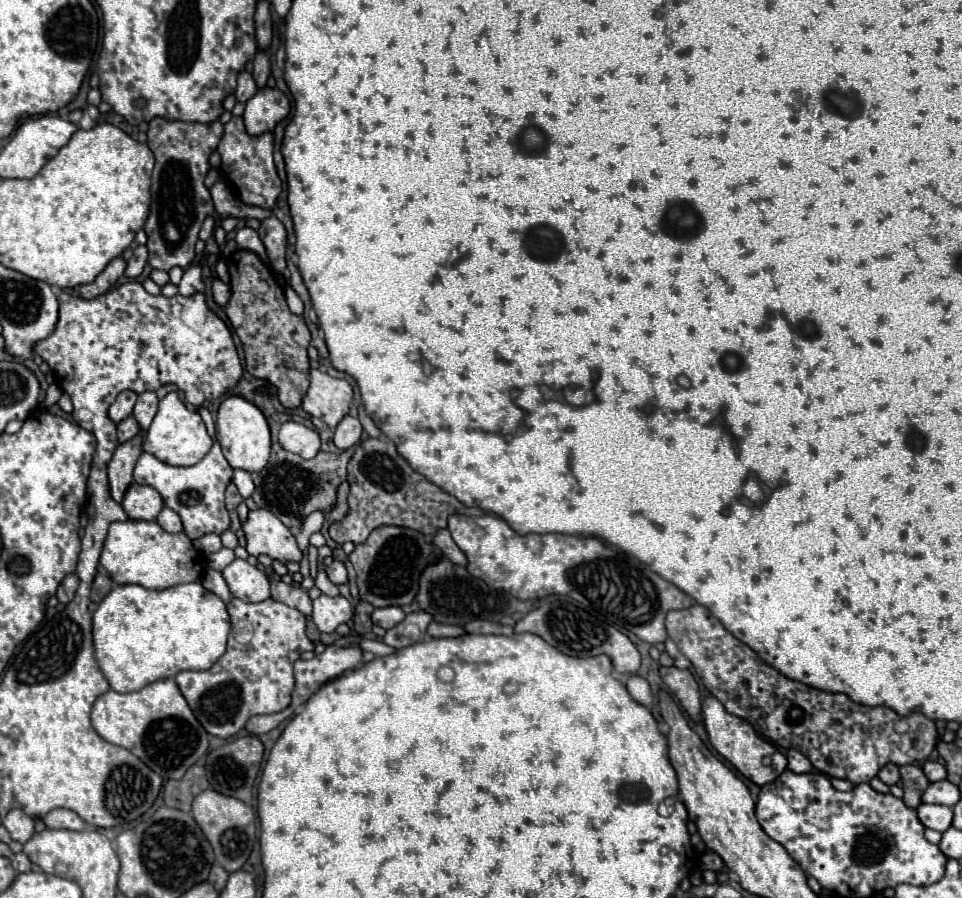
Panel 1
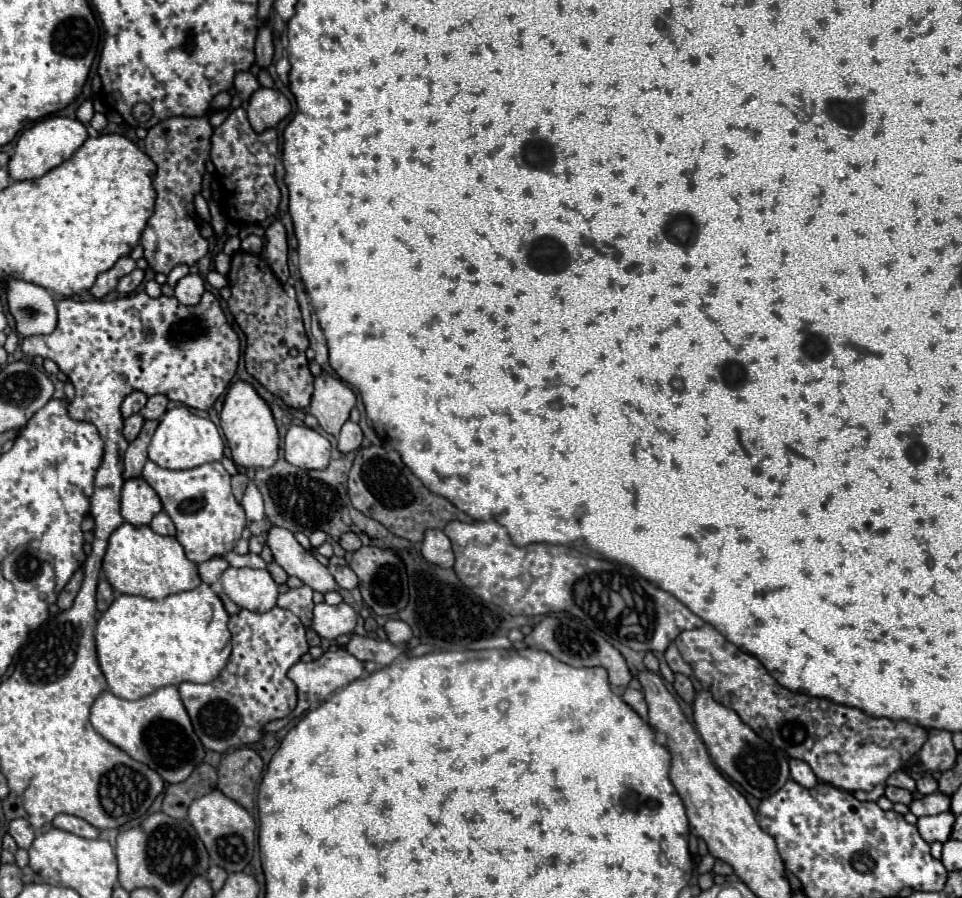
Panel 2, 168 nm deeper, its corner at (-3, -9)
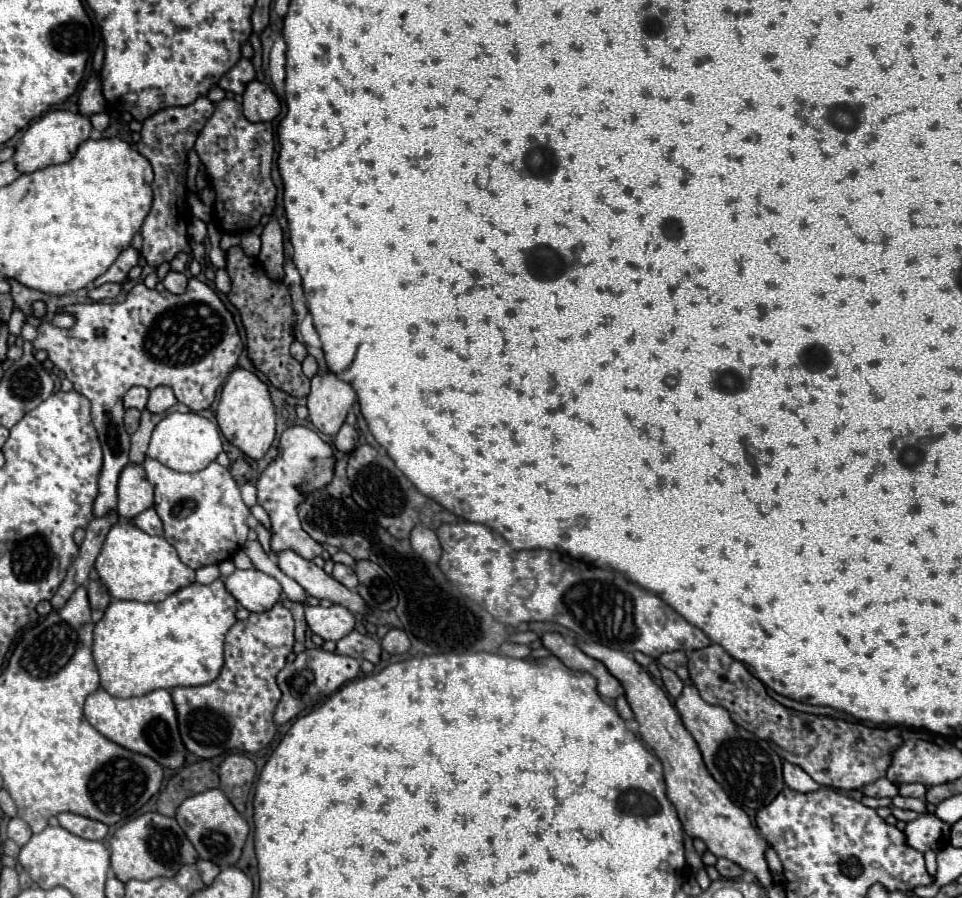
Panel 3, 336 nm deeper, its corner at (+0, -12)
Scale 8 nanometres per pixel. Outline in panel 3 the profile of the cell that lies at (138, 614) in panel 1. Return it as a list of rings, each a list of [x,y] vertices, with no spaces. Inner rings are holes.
[[[221,579],[209,585],[191,583],[159,603],[141,601],[111,601],[103,619],[95,625],[93,659],[101,675],[101,687],[113,697],[135,697],[155,689],[207,685],[219,677],[223,667],[223,639],[237,623],[237,599],[225,589]]]

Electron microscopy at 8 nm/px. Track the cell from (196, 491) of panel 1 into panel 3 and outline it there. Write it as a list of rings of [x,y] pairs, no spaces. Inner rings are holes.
[[[145,457],[143,469],[155,487],[155,511],[163,521],[163,537],[177,549],[179,559],[191,569],[217,565],[231,559],[247,541],[249,507],[241,499],[239,485],[229,469],[213,461],[197,473],[181,473]]]

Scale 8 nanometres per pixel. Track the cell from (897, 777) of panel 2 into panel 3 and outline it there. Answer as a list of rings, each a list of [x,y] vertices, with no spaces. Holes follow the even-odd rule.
[[[881,777],[873,785],[861,787],[859,791],[863,795],[869,795],[869,797],[895,797],[897,795],[897,785],[895,783],[889,783],[885,777]]]

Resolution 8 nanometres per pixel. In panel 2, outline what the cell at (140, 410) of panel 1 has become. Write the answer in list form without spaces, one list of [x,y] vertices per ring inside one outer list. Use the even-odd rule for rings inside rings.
[[[156,394],[156,396],[150,396],[146,406],[140,410],[140,416],[144,420],[160,420],[162,414],[166,412],[168,408],[168,398],[162,396],[162,394]]]

